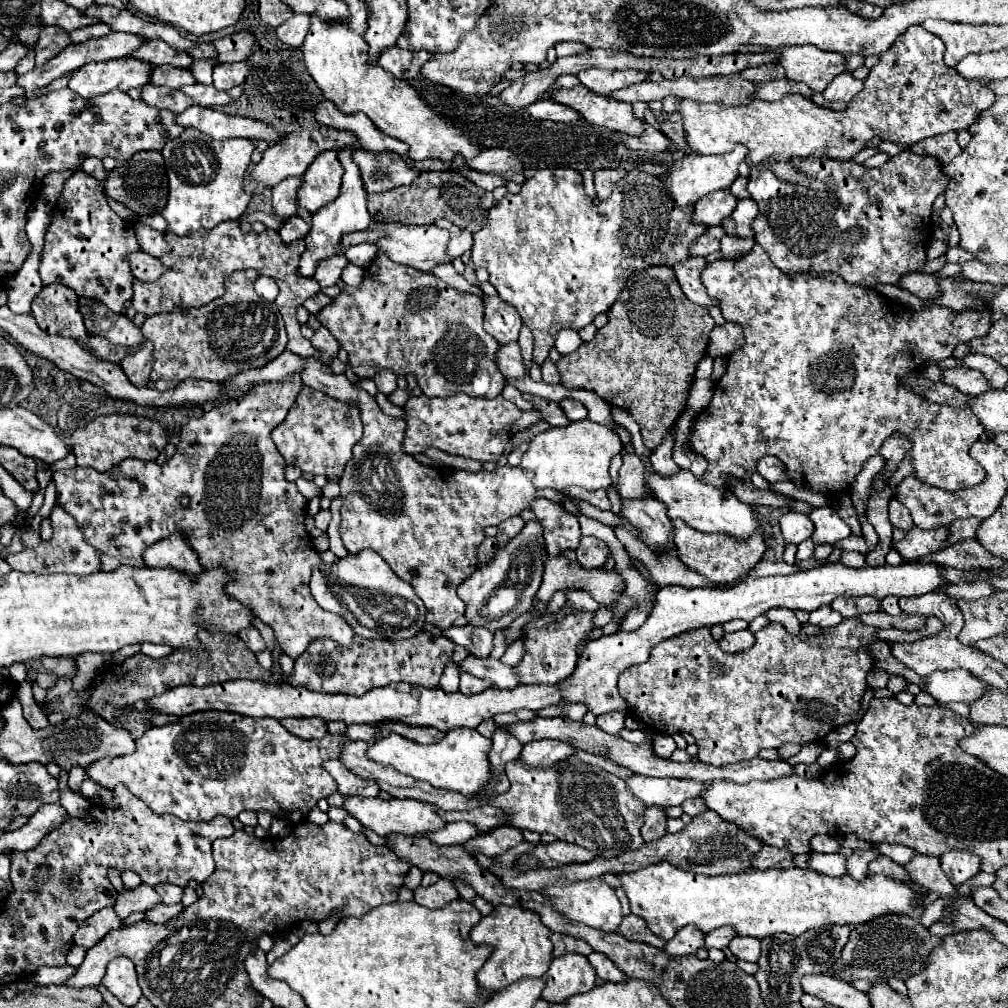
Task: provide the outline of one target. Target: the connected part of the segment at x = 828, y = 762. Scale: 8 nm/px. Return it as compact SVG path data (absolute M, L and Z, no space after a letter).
M827 747L819 757L817 757L817 763L821 765L821 767L831 767L833 763L837 763L839 761L839 751L835 749L835 747Z

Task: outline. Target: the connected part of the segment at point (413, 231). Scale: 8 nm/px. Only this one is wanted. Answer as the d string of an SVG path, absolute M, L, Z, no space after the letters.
M371 221L369 231L379 231L383 239L375 241L375 247L385 253L391 261L415 267L419 271L429 271L437 263L449 263L451 259L447 257L447 241L449 241L449 231L439 229L435 225L407 225L407 223L379 223Z

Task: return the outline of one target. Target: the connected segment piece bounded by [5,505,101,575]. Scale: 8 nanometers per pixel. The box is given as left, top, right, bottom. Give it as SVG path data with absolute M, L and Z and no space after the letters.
M55 505L51 509L51 527L53 535L49 541L41 541L35 549L23 549L21 553L11 553L5 557L5 561L11 565L15 571L33 571L33 573L77 573L77 575L87 575L99 571L99 553L95 547L83 539L83 531L79 531L75 519L63 511L63 507Z

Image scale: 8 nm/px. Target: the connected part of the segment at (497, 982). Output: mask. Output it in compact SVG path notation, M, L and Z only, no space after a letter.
M507 905L495 907L491 915L483 917L481 923L477 923L471 929L471 941L475 945L493 947L491 957L477 973L477 981L481 981L481 989L489 993L497 993L523 977L543 977L551 963L551 951L553 951L549 933L551 931L541 923L539 915L533 911L521 907L507 907Z

